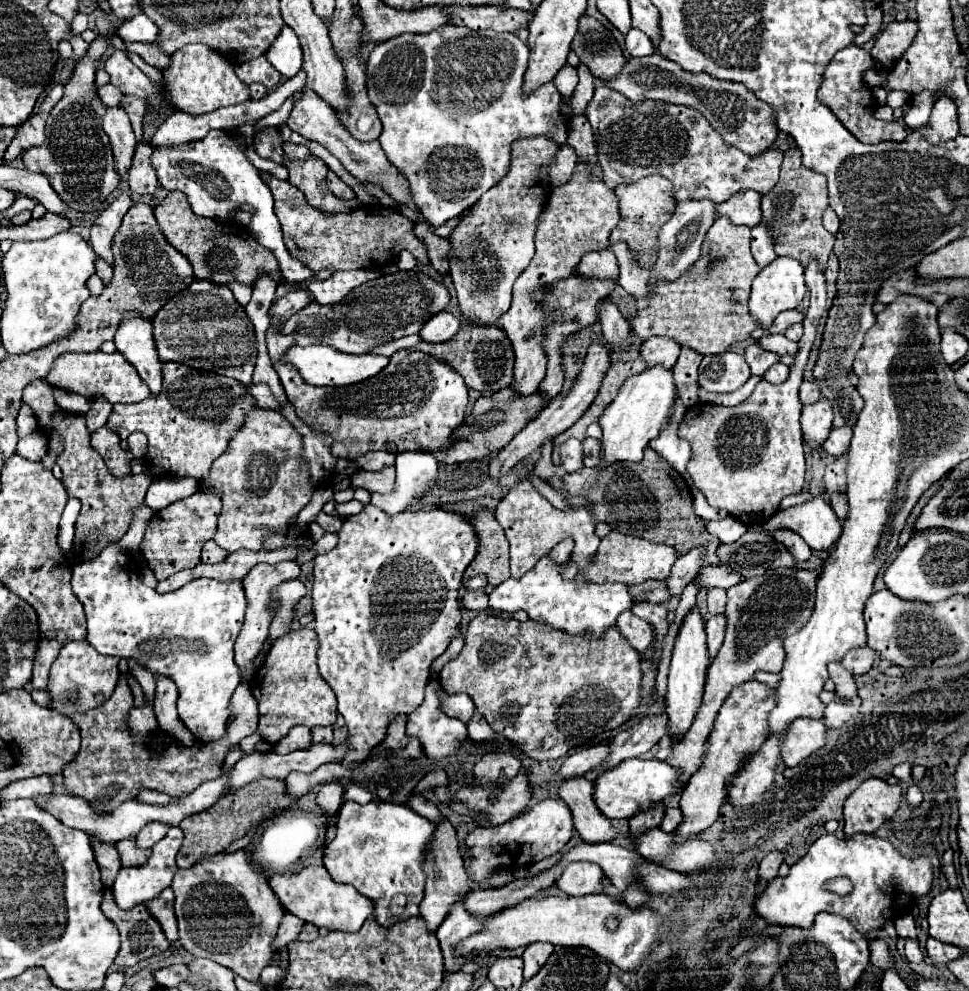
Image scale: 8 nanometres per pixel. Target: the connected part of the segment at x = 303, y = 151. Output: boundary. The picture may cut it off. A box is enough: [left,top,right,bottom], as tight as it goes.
[283,143,311,159]

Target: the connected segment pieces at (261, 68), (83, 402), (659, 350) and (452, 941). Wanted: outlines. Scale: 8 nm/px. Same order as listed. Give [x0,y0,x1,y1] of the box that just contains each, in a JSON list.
[[235,55,281,89],[53,389,91,413],[635,337,681,367],[435,893,485,973]]

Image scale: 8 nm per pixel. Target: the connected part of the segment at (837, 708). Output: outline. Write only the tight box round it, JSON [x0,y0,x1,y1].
[823,697,861,729]

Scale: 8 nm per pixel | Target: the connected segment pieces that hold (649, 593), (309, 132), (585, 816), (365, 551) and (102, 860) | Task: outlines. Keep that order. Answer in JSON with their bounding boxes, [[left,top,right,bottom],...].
[[629,579,669,603],[287,87,417,209],[559,777,617,843],[313,505,477,761],[93,841,121,888]]

